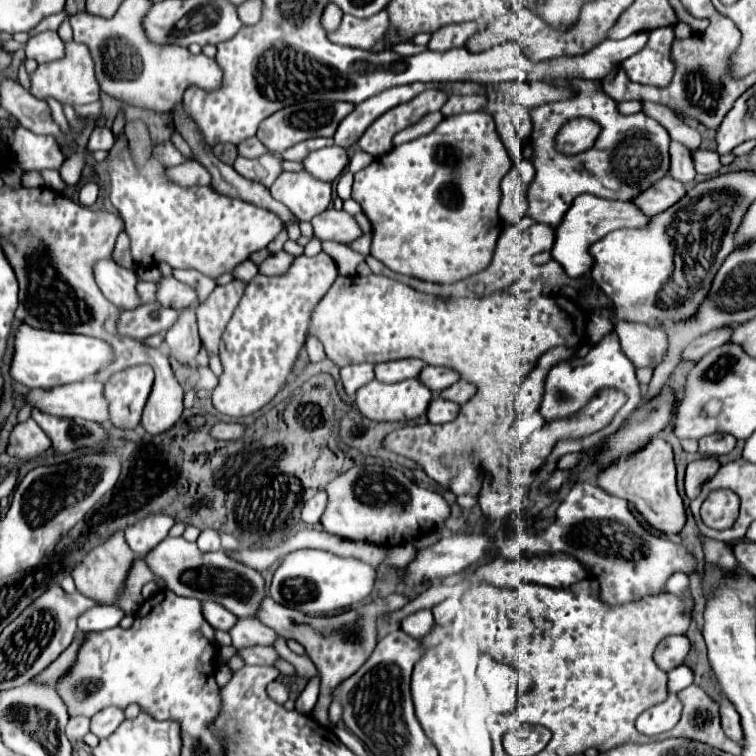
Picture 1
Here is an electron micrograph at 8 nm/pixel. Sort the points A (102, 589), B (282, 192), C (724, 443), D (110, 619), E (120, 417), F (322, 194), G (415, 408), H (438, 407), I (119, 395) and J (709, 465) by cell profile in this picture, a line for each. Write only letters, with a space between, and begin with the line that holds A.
A
B F
C
D
E I
G
H
J

